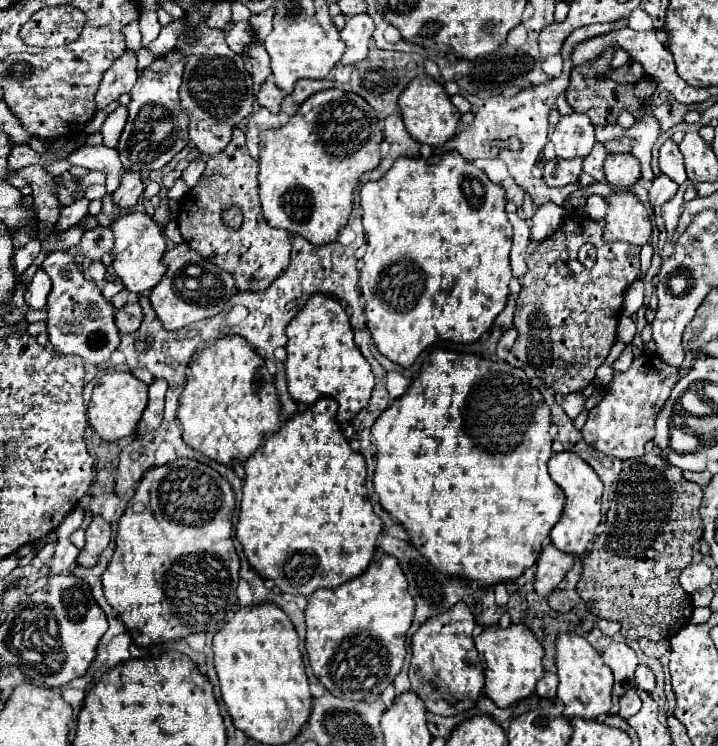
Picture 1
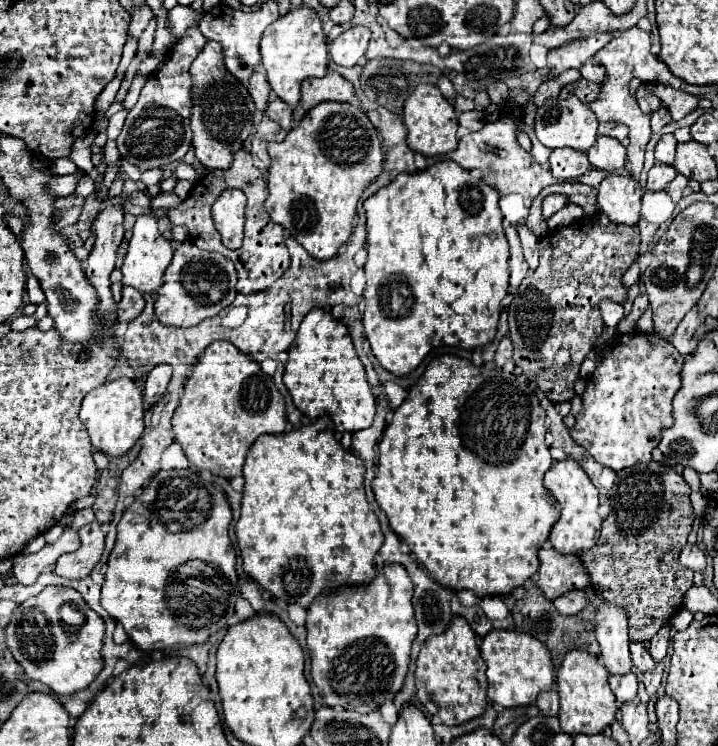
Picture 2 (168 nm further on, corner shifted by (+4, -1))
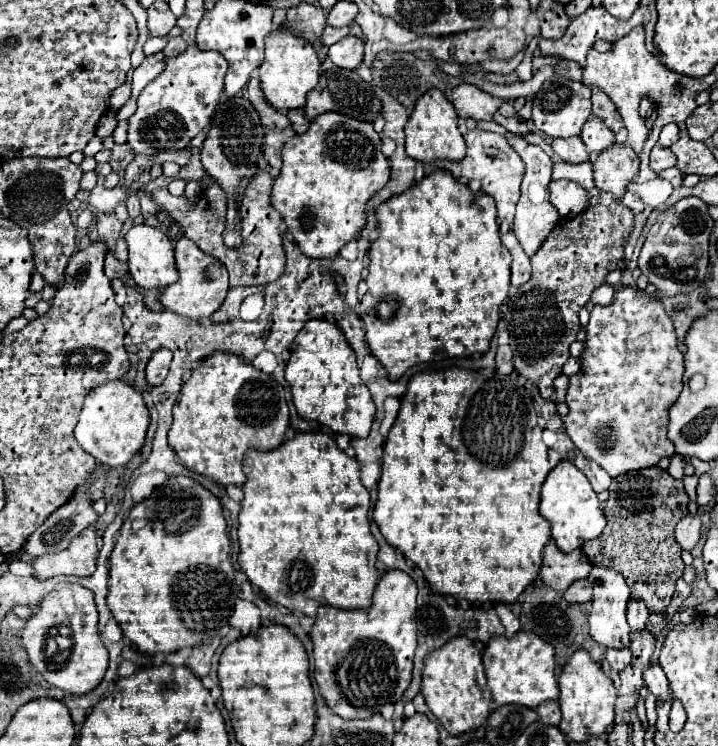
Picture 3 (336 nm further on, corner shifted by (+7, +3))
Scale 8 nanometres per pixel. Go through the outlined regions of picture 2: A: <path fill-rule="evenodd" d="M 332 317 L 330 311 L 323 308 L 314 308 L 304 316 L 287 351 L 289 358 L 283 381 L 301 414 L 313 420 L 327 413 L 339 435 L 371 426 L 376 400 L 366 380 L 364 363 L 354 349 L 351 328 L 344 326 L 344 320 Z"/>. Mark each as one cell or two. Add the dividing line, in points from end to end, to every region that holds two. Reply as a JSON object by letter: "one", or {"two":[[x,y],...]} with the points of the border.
{"A":"one"}

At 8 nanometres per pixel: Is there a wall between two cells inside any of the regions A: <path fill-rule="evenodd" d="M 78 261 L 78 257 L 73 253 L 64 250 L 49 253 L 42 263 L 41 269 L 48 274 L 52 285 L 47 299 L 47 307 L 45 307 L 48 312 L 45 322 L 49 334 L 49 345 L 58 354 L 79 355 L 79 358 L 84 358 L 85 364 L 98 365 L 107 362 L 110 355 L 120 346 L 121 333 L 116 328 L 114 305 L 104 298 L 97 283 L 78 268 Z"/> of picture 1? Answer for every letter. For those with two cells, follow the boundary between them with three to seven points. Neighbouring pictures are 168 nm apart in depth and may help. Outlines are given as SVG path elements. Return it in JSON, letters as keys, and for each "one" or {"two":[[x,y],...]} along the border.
{"A":"one"}

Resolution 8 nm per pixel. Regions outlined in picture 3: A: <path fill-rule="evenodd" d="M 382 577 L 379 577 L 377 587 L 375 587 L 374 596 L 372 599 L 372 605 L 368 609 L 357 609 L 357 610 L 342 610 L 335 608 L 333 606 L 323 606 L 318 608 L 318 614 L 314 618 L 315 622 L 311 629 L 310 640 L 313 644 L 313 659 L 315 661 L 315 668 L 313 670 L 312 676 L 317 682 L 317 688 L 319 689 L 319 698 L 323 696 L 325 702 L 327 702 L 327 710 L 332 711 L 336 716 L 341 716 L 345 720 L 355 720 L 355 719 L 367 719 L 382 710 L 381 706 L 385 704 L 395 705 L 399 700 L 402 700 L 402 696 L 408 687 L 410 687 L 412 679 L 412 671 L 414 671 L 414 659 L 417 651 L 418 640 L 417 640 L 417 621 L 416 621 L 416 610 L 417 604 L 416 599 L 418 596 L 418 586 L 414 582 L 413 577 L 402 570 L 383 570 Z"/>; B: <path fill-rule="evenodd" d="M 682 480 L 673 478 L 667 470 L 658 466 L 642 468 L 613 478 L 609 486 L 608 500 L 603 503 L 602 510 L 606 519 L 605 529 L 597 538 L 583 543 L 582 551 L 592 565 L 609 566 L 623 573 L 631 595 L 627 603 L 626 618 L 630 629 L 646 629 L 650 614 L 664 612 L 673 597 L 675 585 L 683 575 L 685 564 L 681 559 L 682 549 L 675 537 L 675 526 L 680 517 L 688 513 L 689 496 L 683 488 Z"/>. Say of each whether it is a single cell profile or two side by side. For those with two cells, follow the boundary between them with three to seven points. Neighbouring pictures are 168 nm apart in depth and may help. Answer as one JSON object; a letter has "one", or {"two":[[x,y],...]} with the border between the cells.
{"A":"one","B":{"two":[[631,595],[637,596],[647,606],[650,613]]}}

